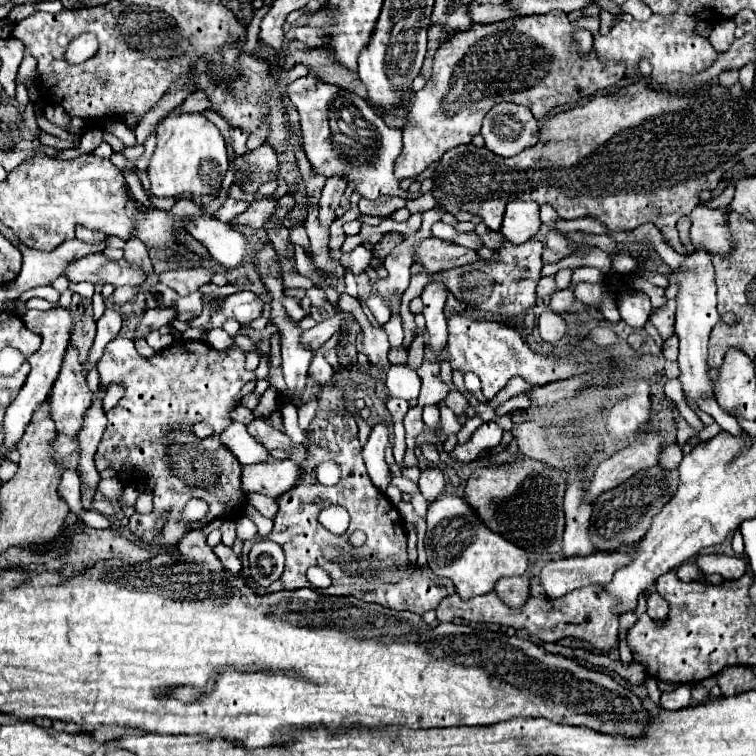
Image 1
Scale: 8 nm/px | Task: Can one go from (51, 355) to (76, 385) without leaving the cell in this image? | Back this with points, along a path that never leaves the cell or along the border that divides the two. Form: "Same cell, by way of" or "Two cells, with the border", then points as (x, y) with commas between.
Two cells, with the border (46, 404), (70, 345)

